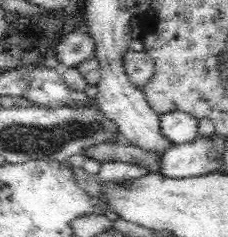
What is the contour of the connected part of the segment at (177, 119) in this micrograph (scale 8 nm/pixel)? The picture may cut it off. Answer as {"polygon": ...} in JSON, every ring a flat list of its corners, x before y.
{"polygon":[[174,111,159,115,159,132,170,143,180,145,198,136,198,121,187,113]]}

